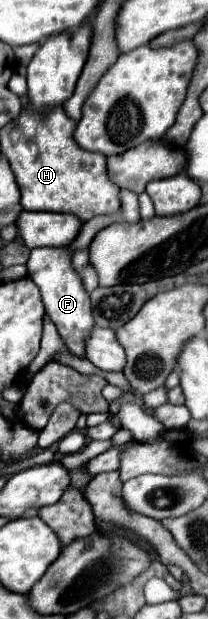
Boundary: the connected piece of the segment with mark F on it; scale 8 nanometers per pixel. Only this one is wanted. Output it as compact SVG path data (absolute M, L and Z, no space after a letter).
M38 247L32 249L28 259L28 275L38 285L42 303L46 309L46 315L56 325L60 337L64 339L66 347L72 349L78 357L84 357L84 339L88 331L94 327L92 321L92 307L88 305L88 293L84 289L84 283L76 269L72 267L72 255L70 249L54 249L54 247Z

